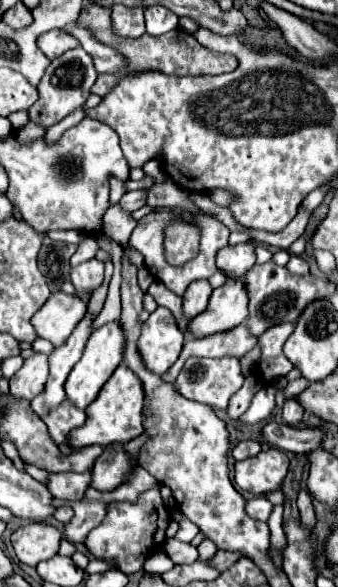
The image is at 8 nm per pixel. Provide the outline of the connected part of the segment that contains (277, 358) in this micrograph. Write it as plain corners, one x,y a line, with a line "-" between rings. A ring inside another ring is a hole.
281,323
275,327
269,327
259,339
261,339
261,369
257,373
261,379
279,379
285,377
293,365
283,353
283,343
293,333
293,323
-
273,371
273,373
271,373
-
277,371
277,373
275,373

